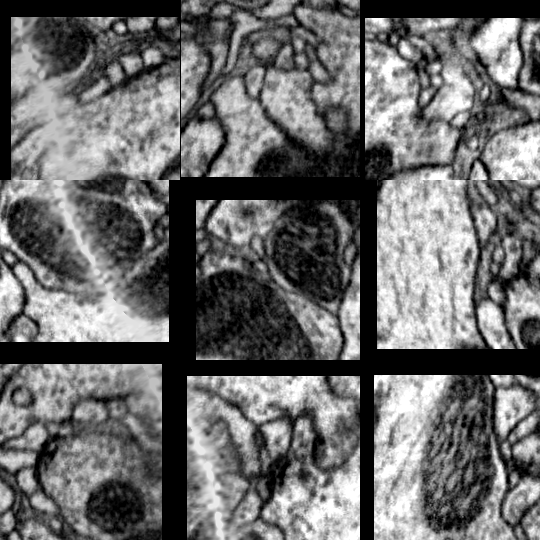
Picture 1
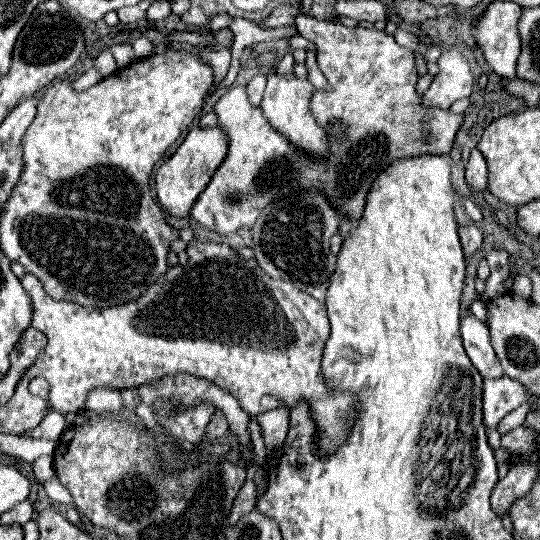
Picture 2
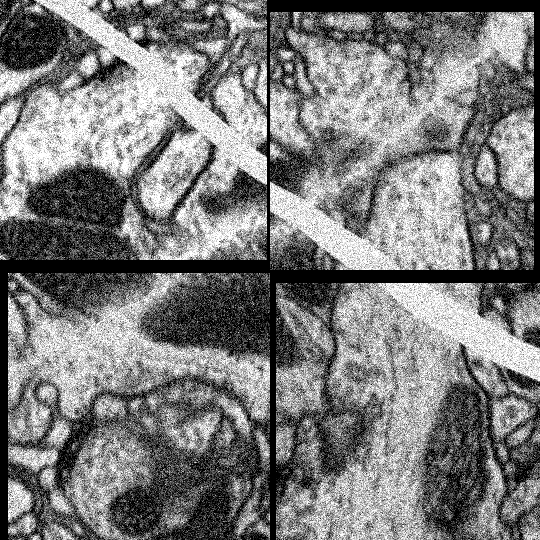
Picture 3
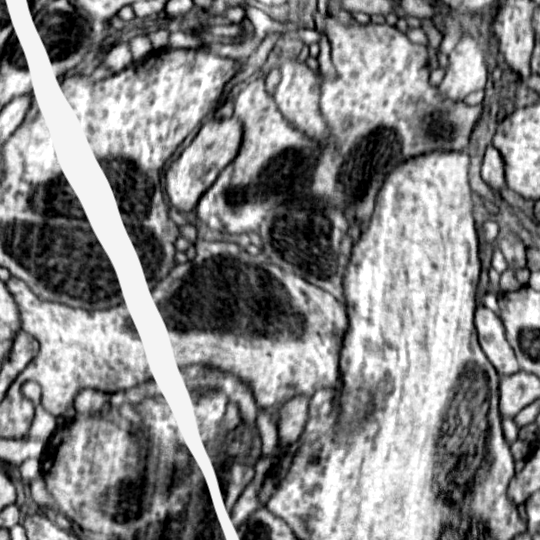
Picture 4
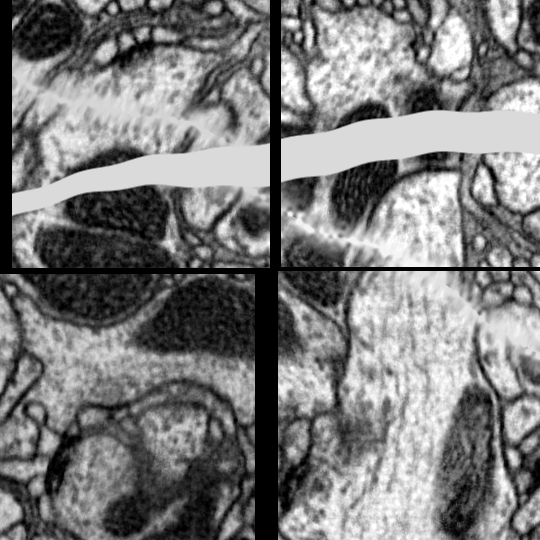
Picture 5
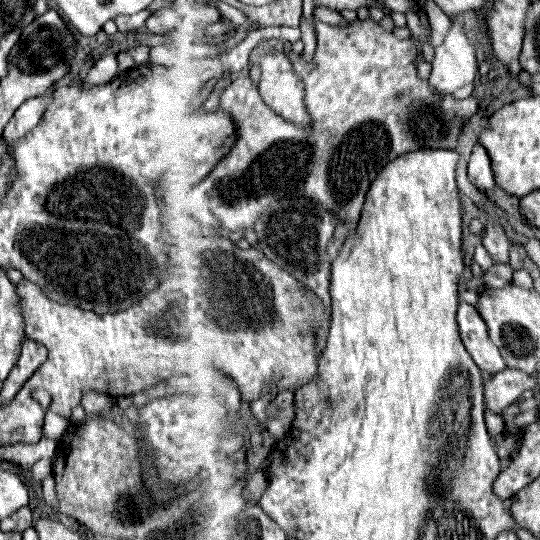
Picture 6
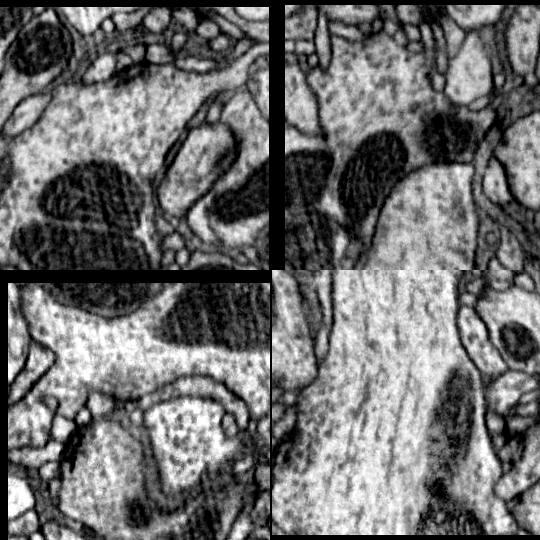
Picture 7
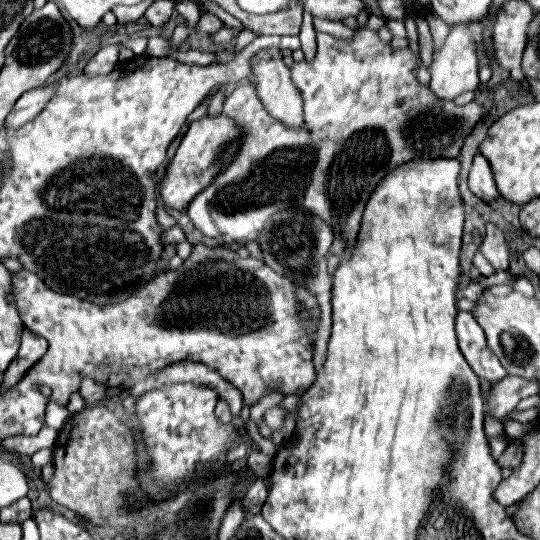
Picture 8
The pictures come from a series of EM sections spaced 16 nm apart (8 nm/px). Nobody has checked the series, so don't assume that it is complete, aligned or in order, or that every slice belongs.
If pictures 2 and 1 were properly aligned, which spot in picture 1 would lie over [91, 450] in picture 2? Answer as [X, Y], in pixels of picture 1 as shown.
[75, 460]

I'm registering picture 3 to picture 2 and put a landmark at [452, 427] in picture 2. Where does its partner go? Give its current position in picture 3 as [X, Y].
[459, 442]

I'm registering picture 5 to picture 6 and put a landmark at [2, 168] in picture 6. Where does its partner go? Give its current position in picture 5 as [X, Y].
[21, 155]

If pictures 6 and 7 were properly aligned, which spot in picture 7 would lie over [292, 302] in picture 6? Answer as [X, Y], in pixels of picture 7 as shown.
[293, 304]

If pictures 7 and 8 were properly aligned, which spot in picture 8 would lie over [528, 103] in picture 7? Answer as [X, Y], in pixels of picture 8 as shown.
[513, 98]

